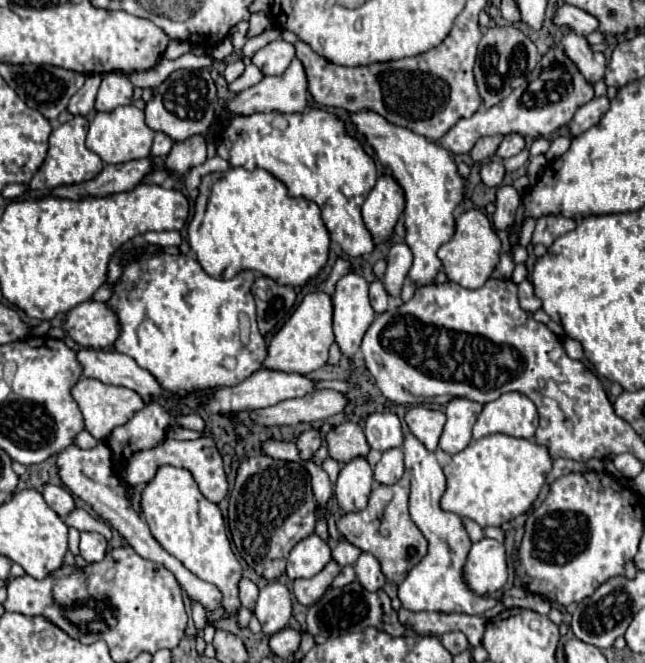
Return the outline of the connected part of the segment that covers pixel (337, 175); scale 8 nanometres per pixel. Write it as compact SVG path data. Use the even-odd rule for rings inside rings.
M310 108L302 114L256 112L250 116L236 116L220 132L218 154L224 160L228 160L230 166L242 166L246 170L264 168L286 186L292 198L306 198L306 200L316 202L322 210L322 220L330 232L330 238L342 246L342 252L346 256L360 258L362 254L374 250L372 236L366 230L362 216L360 216L360 206L376 184L376 164L364 152L362 144L356 138L346 136L344 124L334 114L328 114L318 108Z

